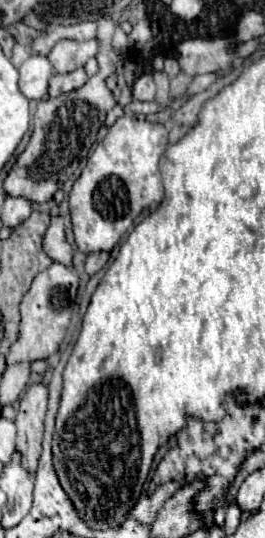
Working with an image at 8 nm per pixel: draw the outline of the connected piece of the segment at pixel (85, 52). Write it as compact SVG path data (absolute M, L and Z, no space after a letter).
M95 38L85 40L85 42L61 40L51 48L47 58L55 72L67 74L67 72L73 72L75 68L83 66L89 58L97 56L97 50L99 50L99 42Z

